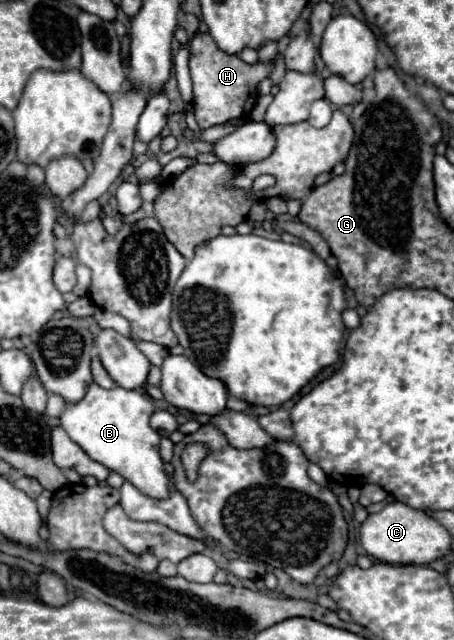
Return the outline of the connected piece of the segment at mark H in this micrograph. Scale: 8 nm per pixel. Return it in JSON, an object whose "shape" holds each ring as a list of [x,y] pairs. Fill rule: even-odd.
{"shape":[[[196,33],[190,39],[190,77],[194,87],[194,115],[200,129],[208,129],[234,115],[248,115],[258,97],[256,85],[266,79],[272,71],[272,63],[256,61],[252,65],[244,63],[238,55],[228,55],[216,47],[208,33]]]}

